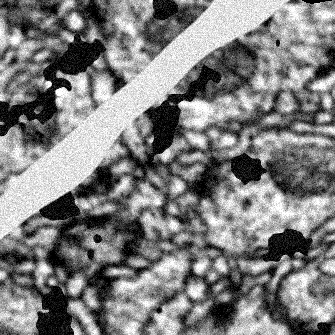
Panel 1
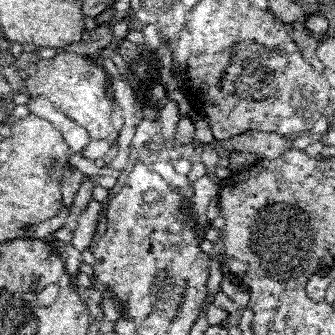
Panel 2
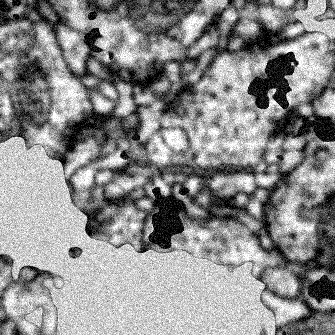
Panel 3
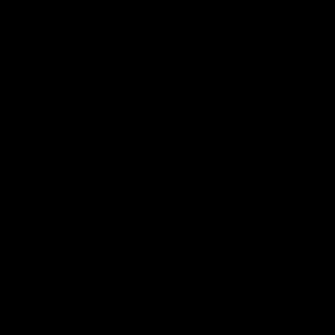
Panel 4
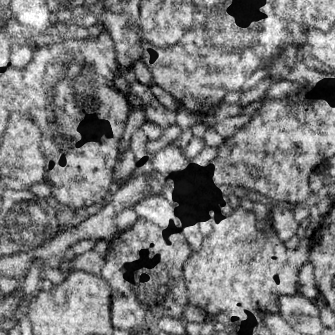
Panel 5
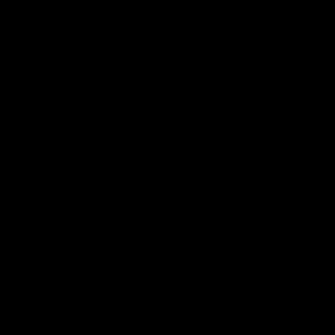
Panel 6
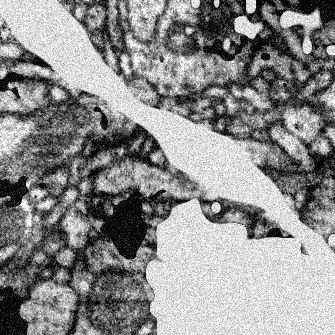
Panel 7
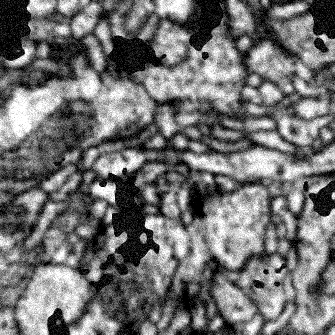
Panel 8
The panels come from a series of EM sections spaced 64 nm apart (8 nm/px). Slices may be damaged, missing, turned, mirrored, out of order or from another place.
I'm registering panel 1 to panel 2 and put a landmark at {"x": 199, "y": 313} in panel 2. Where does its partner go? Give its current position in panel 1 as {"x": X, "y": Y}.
{"x": 316, "y": 133}

